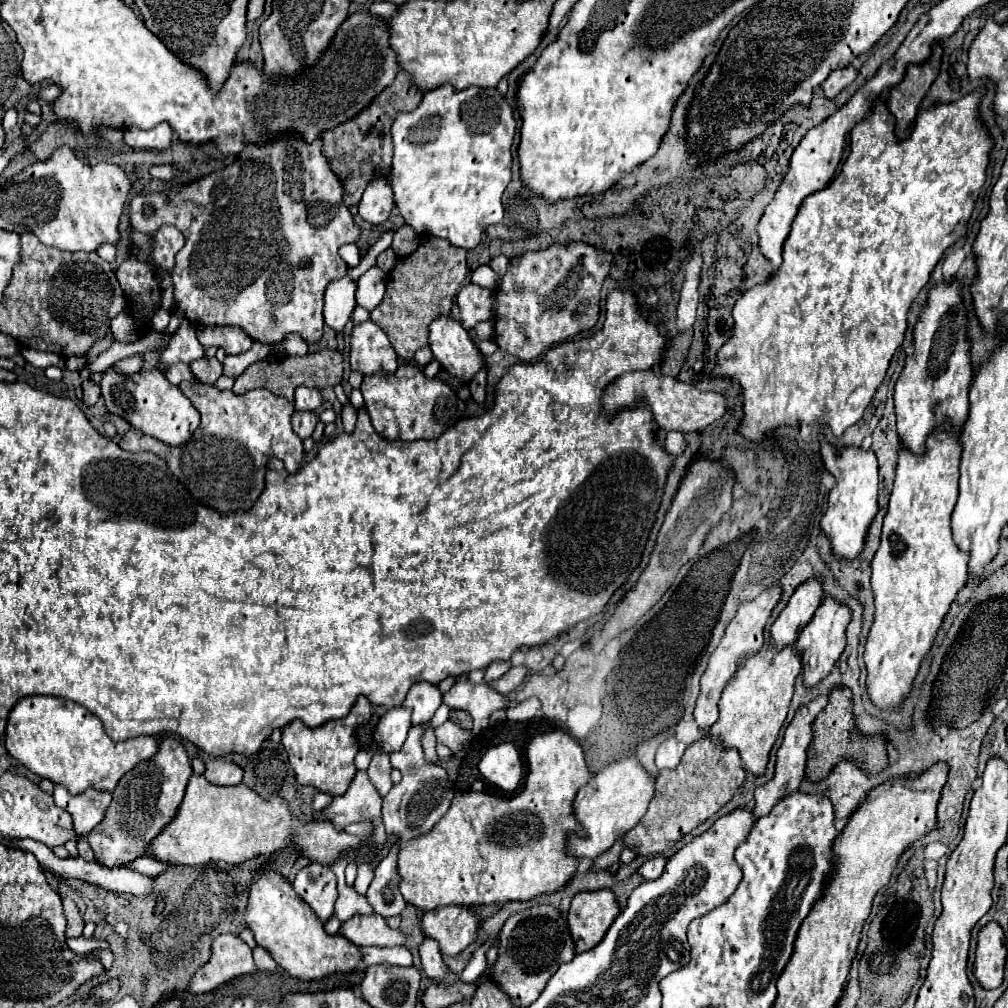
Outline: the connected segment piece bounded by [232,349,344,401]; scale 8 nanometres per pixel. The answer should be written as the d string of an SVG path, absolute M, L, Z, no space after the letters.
M320 351L314 355L294 355L288 359L278 359L278 357L266 357L258 363L252 363L240 377L236 377L234 383L234 393L242 395L250 389L256 387L268 387L272 393L286 397L288 401L294 401L294 391L298 385L308 385L308 387L334 387L342 381L342 371L344 371L344 359L340 351Z

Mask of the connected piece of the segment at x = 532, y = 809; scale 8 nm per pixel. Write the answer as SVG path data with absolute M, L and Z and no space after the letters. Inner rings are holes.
M550 731L550 733L542 733L542 735L536 735L530 743L528 743L528 749L526 749L526 759L528 759L528 775L526 775L526 781L524 781L524 787L514 793L514 795L506 795L506 797L498 797L498 795L488 795L488 793L462 793L458 795L448 813L428 831L428 833L422 833L420 837L412 839L412 841L400 841L398 843L398 875L400 875L400 891L404 895L404 899L414 905L414 907L420 907L424 911L432 911L432 909L438 909L438 907L444 907L444 905L458 905L458 907L468 907L468 905L490 905L490 903L506 903L506 901L528 901L540 893L554 893L554 891L560 891L562 887L566 887L566 883L572 879L572 875L576 873L578 869L578 863L580 859L574 857L574 855L568 855L568 835L574 833L578 837L584 837L584 829L580 827L578 819L574 817L574 811L572 811L572 803L574 803L574 797L578 793L580 787L584 787L590 779L590 771L588 771L588 765L586 765L586 759L584 759L584 753L580 749L580 745L566 733L566 731Z

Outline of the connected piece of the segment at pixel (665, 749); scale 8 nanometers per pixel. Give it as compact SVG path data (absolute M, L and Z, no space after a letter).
M666 739L658 751L656 751L656 767L658 769L672 769L680 763L680 757L684 753L686 745L676 739Z

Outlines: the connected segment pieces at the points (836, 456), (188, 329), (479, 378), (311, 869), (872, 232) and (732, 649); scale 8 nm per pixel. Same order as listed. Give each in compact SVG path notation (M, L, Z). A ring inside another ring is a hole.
M820 435L820 453L826 469L836 477L836 485L828 497L828 511L822 517L822 531L832 541L836 557L854 559L862 551L866 531L878 513L878 459L872 449L836 449L824 435Z
M182 321L176 335L170 339L168 347L164 349L160 363L162 365L172 365L172 363L190 363L200 357L204 357L206 349L200 345L196 339L196 329L190 321Z
M484 369L476 373L474 379L470 381L470 391L478 403L484 403L484 397L486 397L486 371Z
M310 863L310 865L302 867L296 873L296 881L292 885L294 885L294 891L314 909L314 913L320 917L320 921L328 921L334 915L334 903L338 899L338 891L336 891L338 879L336 879L336 875L332 873L332 869L328 865Z
M978 89L974 93L964 95L958 101L936 103L936 105L930 105L926 109L920 109L910 135L902 141L894 133L896 119L890 113L886 101L878 101L876 107L864 117L864 121L860 121L860 125L856 125L856 129L852 129L850 155L844 161L840 175L834 177L834 181L828 187L824 187L822 191L812 193L804 199L804 203L798 209L798 215L792 223L792 231L786 237L784 261L782 261L780 269L764 285L756 285L740 297L740 301L736 303L736 307L732 311L734 313L732 337L718 351L718 361L716 361L714 375L736 379L742 387L744 421L742 421L742 427L740 427L740 433L746 439L750 439L758 445L764 445L764 449L770 449L772 443L766 439L766 433L774 431L778 427L784 427L784 425L800 425L800 423L820 421L820 423L830 425L832 433L838 437L850 425L858 423L858 419L862 417L864 409L868 407L872 395L880 387L880 383L882 383L882 379L888 371L892 355L896 353L896 349L904 341L906 313L908 313L914 297L928 283L930 273L936 267L936 263L940 261L940 257L944 255L944 251L948 247L952 247L960 237L966 235L966 225L968 225L966 221L970 219L974 203L976 203L976 199L978 199L978 195L984 187L986 167L988 167L988 161L990 161L990 151L994 147L994 141L992 141L986 125L980 119L980 99L984 97L984 93L986 93L984 89Z
M770 585L756 599L742 603L736 617L728 623L726 633L724 633L720 645L710 655L708 669L702 675L702 681L700 681L702 691L700 691L698 705L696 705L696 711L694 711L694 719L696 719L700 729L710 729L716 723L716 719L718 719L718 699L720 699L720 695L724 691L726 681L730 681L732 673L736 673L738 659L744 653L758 653L758 649L762 649L762 645L764 645L764 627L766 627L766 623L768 623L768 619L772 615L772 609L780 601L780 597L782 597L782 587L780 585Z

